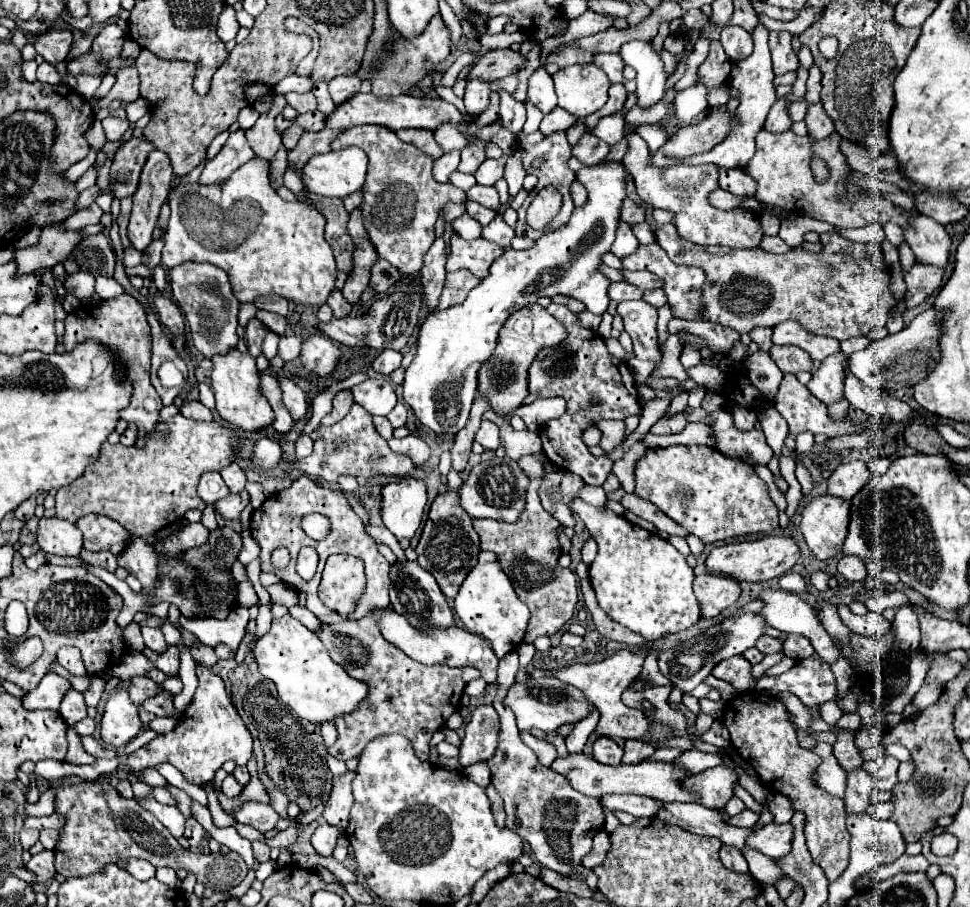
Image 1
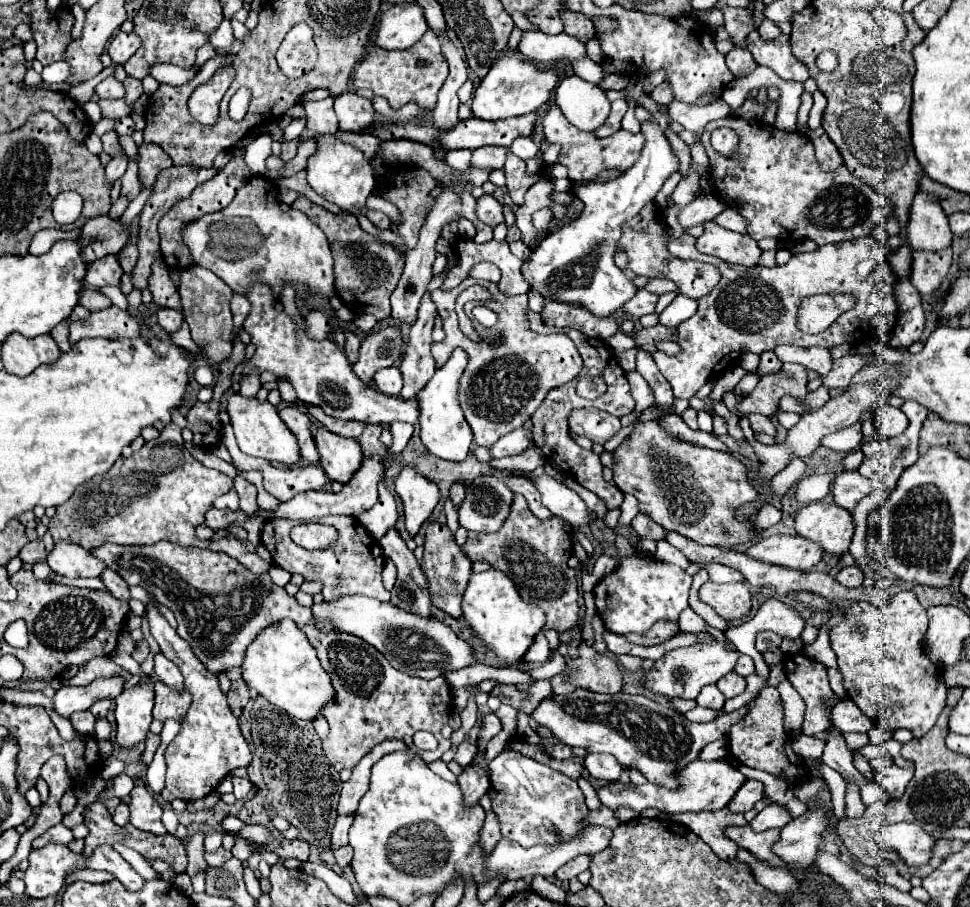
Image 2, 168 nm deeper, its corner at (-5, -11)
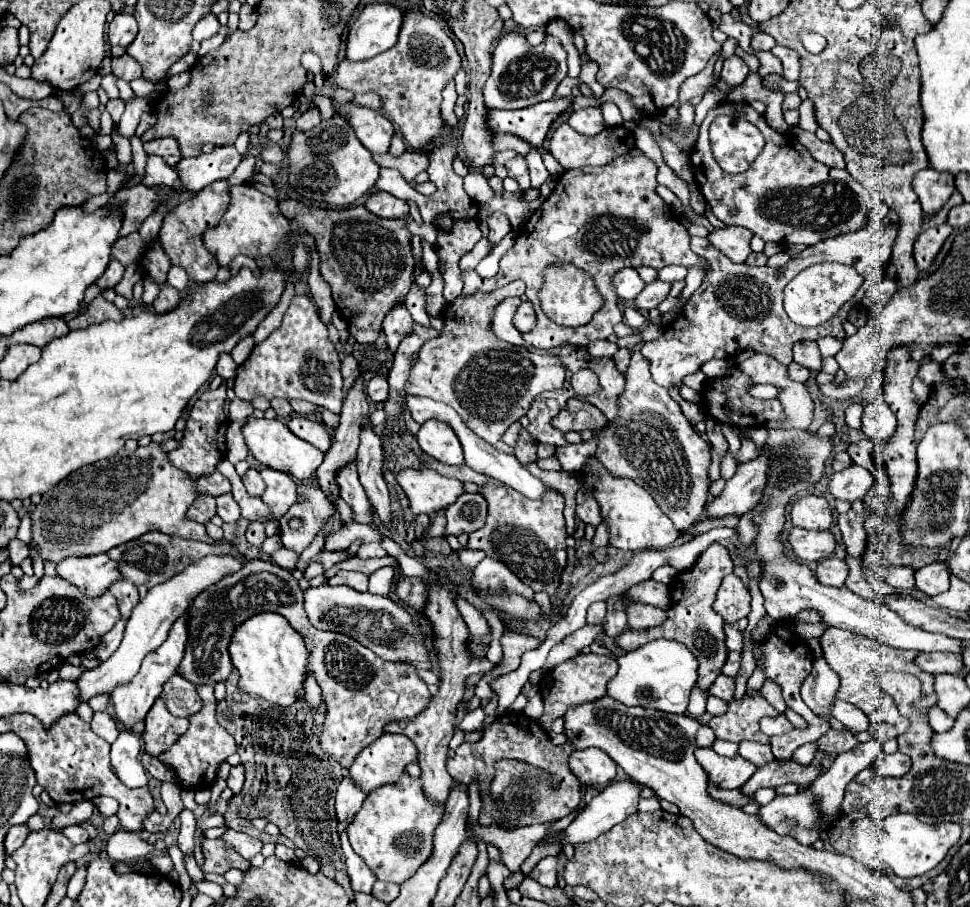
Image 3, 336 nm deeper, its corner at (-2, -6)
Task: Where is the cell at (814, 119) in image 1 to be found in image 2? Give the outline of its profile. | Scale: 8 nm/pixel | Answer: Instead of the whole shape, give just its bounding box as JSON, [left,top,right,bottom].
[814,134,844,170]

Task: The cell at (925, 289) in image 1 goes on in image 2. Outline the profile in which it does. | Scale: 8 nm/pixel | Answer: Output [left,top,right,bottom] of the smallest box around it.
[910,250,952,296]

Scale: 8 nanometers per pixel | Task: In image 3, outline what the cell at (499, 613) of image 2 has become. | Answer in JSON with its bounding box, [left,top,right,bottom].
[473,557,533,597]

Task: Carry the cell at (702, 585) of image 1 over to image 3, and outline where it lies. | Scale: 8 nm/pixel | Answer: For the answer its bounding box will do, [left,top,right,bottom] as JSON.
[715,575,751,625]

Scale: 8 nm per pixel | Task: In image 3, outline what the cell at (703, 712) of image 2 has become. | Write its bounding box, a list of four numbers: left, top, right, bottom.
[707,695,727,715]

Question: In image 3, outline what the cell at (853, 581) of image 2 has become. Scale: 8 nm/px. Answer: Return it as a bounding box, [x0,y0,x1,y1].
[815,559,847,587]

